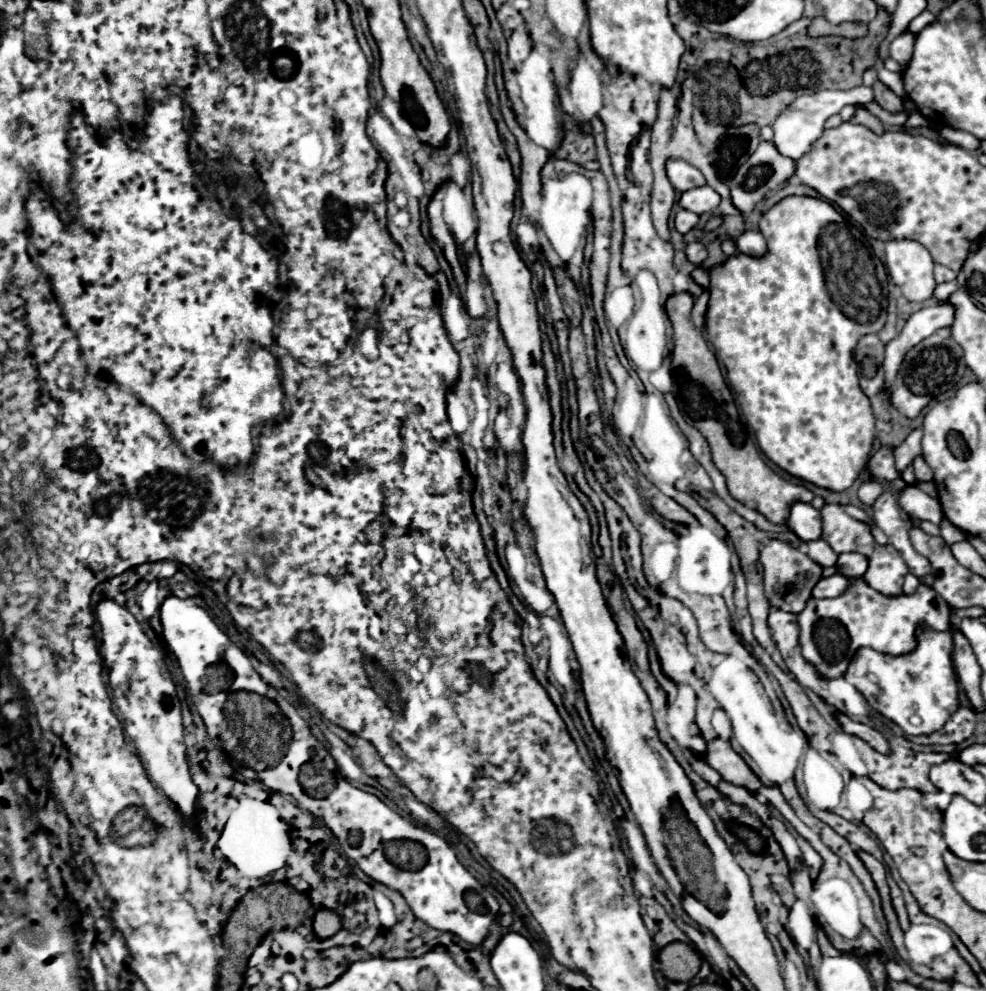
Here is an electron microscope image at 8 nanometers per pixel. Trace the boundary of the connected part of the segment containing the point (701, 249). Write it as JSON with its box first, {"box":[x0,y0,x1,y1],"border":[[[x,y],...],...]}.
{"box":[686,241,706,263],"border":[[[700,241],[686,245],[686,257],[690,263],[702,263],[706,259],[706,247]]]}

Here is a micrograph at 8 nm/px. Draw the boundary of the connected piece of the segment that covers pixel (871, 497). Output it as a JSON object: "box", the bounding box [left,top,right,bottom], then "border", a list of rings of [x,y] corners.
{"box":[858,477,884,507],"border":[[[870,477],[868,481],[862,481],[862,483],[860,483],[860,487],[858,487],[858,497],[860,497],[860,501],[862,501],[866,507],[872,507],[874,501],[878,499],[878,495],[880,495],[882,491],[884,491],[884,489],[882,489],[880,479]]]}

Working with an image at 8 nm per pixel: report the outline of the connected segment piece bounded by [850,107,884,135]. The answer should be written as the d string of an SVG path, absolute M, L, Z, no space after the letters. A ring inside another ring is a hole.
M860 107L856 113L854 113L854 117L850 119L852 123L858 123L858 125L864 125L864 127L868 127L872 133L876 133L876 135L882 135L884 133L884 127L882 127L882 123L870 113L870 111L866 111L864 107Z

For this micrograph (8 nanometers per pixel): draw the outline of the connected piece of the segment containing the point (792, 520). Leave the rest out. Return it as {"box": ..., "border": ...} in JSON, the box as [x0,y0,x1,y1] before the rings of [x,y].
{"box":[788,503,822,541],"border":[[[796,503],[790,509],[788,529],[794,531],[802,541],[820,539],[822,533],[822,517],[820,511],[814,509],[810,503]]]}

